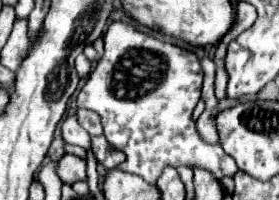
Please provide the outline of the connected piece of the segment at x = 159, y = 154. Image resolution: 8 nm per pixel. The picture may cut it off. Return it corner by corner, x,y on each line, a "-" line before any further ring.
118,21
104,33
104,55
88,75
76,101
78,107
96,111
102,117
104,137
112,147
126,153
126,161
118,169
156,183
166,167
186,165
208,169
220,181
222,177
234,177
238,167
220,145
208,145
196,133
192,111
200,101
202,75
196,53
150,37
132,23

